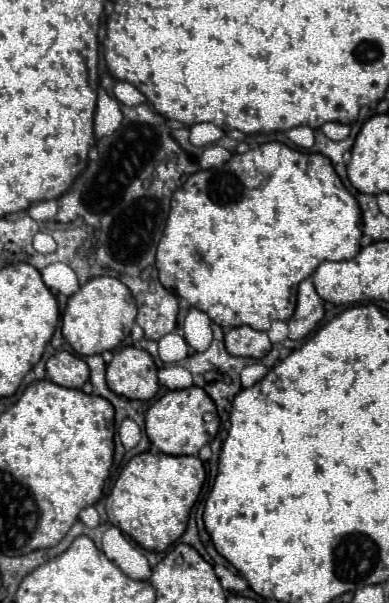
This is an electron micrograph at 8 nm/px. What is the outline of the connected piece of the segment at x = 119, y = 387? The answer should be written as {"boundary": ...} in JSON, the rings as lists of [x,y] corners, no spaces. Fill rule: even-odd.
{"boundary":[[[136,346],[114,352],[106,370],[106,382],[112,392],[130,400],[150,400],[160,388],[152,356]]]}

